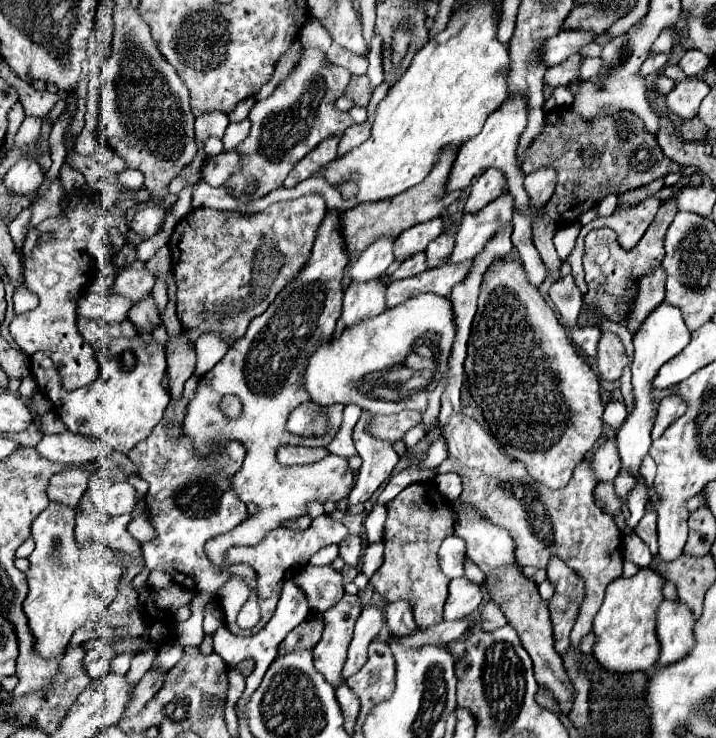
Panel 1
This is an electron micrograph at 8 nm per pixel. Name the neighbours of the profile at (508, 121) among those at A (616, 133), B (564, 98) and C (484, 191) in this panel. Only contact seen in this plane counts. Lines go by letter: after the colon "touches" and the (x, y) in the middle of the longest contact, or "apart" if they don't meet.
A: touches (523, 170)
B: apart
C: touches (493, 167)

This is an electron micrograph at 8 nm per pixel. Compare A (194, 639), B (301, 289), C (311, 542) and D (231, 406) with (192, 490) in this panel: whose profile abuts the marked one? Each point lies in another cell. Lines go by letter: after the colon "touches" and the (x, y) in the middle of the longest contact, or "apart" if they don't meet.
A: touches (207, 593)
B: touches (215, 451)
C: touches (256, 592)
D: apart

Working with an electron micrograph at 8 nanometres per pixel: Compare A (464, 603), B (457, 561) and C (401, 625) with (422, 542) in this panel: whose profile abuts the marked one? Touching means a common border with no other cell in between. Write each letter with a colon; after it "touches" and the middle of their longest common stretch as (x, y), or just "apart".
A: touches (445, 600)
B: touches (437, 557)
C: touches (410, 608)

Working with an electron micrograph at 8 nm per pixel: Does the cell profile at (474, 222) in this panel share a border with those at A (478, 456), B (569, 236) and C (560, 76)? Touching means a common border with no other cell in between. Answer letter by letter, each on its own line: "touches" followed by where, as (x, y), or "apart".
A: touches (491, 239)
B: apart
C: apart

